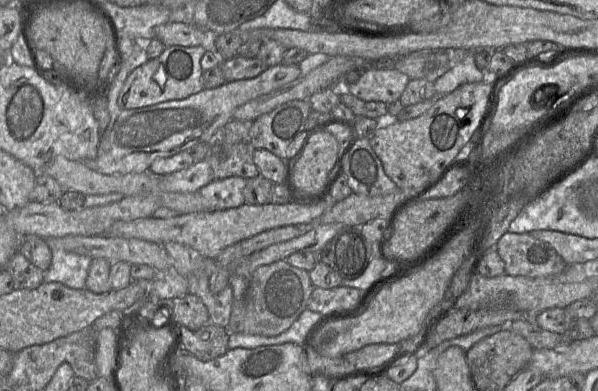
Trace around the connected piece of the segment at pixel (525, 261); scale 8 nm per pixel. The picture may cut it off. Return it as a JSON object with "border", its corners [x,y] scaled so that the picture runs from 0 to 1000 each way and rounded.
{"border":[[[843,596],[828,637],[855,706],[915,708],[940,696],[948,675],[921,627],[886,596]]]}

